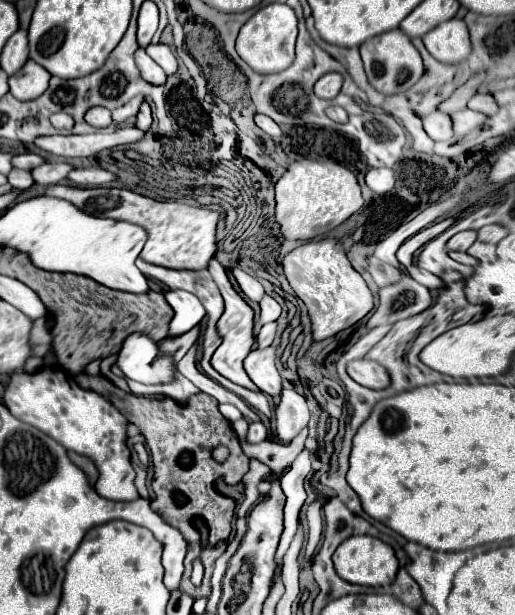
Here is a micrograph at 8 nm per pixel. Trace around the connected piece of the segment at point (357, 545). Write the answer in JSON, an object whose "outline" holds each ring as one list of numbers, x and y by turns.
{"outline":[[350,536,334,552,334,566,346,582,386,586,398,572,398,558,388,544,374,536]]}

